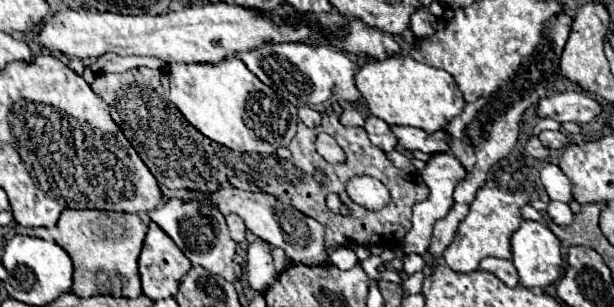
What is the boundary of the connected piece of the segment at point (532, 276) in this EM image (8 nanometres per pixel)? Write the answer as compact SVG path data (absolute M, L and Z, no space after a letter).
M521 221L519 229L511 237L511 251L513 251L513 265L519 273L519 283L527 289L531 287L547 287L561 277L561 247L559 239L551 233L545 223L537 221Z

